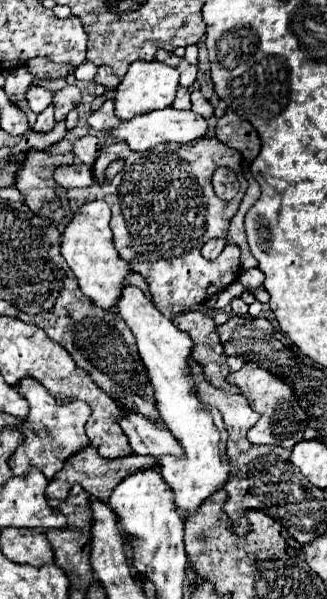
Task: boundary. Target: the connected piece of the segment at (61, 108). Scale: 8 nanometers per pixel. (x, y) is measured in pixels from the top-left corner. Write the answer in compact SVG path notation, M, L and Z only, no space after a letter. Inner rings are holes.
M68 85L66 89L58 91L54 95L54 107L56 107L56 121L62 121L66 119L66 115L80 103L82 99L82 93L76 85Z

